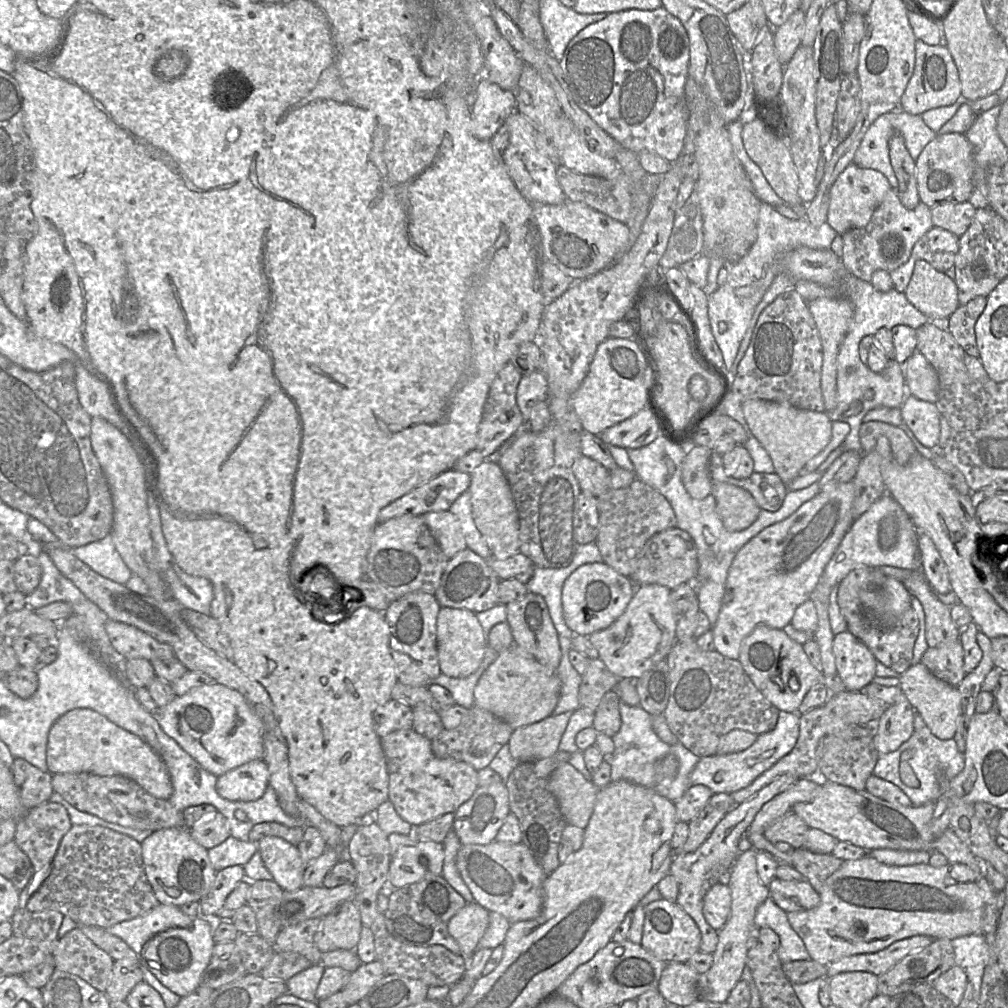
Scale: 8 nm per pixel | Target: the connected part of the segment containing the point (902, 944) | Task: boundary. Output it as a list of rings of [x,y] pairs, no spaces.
[[[916,935],[898,940],[883,950],[875,953],[855,954],[841,958],[827,966],[826,978],[851,971],[866,971],[876,976],[888,972],[905,956],[925,948],[934,938],[926,935]]]

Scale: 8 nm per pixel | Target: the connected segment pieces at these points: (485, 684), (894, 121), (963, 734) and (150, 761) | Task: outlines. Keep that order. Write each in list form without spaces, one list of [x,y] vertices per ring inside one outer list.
[[[513,644],[499,653],[493,663],[488,666],[478,679],[473,692],[474,705],[489,711],[515,730],[551,716],[559,699],[560,685],[560,679],[556,672],[545,668],[530,654]]]
[[[893,110],[880,115],[866,131],[853,158],[853,163],[861,168],[874,169],[881,172],[892,188],[898,188],[898,179],[893,171],[889,158],[889,139],[898,132],[904,139],[905,146],[914,161],[916,161],[937,133],[931,130],[923,121],[921,115],[912,115],[903,110]]]
[[[981,630],[977,632],[977,643],[982,651],[982,658],[976,668],[967,673],[958,684],[960,693],[960,712],[957,717],[957,727],[953,739],[958,750],[964,754],[970,719],[975,713],[976,698],[981,690],[985,676],[993,669],[991,639]]]
[[[88,708],[72,709],[53,723],[48,735],[46,755],[48,770],[51,774],[88,772],[100,776],[122,775],[134,780],[157,798],[169,799],[173,793],[170,774],[162,758],[137,735]]]

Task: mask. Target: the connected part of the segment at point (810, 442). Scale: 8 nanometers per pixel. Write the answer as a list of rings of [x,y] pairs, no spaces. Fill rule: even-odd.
[[[747,400],[742,403],[742,410],[750,431],[768,452],[775,473],[786,485],[799,476],[806,463],[818,455],[832,437],[832,421],[825,412],[802,410],[787,402],[768,400]]]

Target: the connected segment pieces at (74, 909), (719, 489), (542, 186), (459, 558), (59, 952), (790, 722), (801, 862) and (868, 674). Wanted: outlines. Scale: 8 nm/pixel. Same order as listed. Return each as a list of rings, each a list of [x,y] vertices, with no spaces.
[[[72,825],[62,838],[52,862],[52,871],[36,893],[30,896],[27,909],[33,912],[53,909],[70,917],[78,926],[108,928],[141,916],[159,905],[145,873],[142,845],[134,838],[103,826]]]
[[[713,481],[711,494],[716,501],[717,514],[728,531],[742,531],[758,518],[761,508],[747,490]]]
[[[517,110],[503,123],[509,132],[509,143],[503,155],[503,162],[516,189],[531,204],[558,205],[566,200],[556,177],[557,165],[542,154],[535,142],[536,130],[532,123]]]
[[[465,548],[448,560],[434,595],[441,607],[467,609],[474,613],[483,612],[499,603],[499,581],[486,560]]]
[[[79,927],[56,941],[53,957],[55,969],[76,975],[98,991],[106,992],[114,960]]]
[[[780,711],[775,728],[758,735],[756,741],[746,750],[738,753],[699,758],[698,763],[690,774],[690,785],[704,785],[714,794],[732,794],[747,787],[792,751],[799,736],[799,721],[799,714]]]
[[[804,847],[792,850],[792,866],[819,894],[827,878],[836,872],[842,863],[842,860],[832,854],[817,854]]]
[[[849,631],[834,635],[833,655],[837,675],[848,691],[863,690],[876,676],[877,659],[870,649]]]

